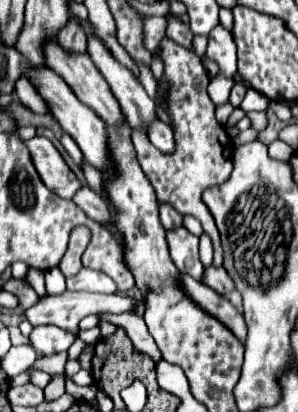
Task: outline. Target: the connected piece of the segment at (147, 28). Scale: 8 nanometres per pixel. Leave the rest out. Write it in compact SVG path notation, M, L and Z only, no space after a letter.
M147 16L147 20L143 20L143 46L147 48L147 50L155 50L157 48L157 44L159 44L159 40L165 36L165 24L163 24L163 18L159 18L159 20L155 20L155 18L151 18L151 16Z

